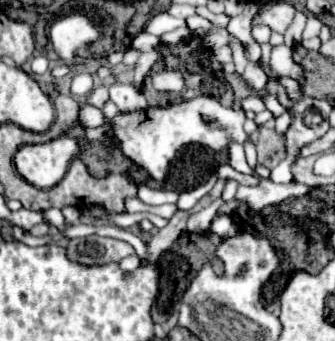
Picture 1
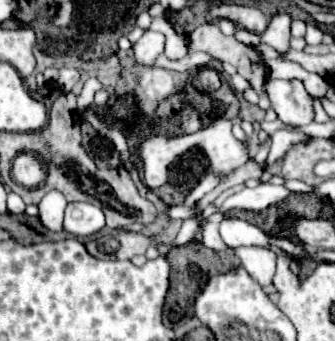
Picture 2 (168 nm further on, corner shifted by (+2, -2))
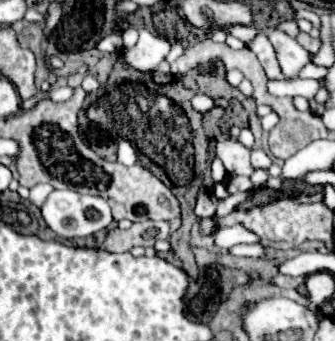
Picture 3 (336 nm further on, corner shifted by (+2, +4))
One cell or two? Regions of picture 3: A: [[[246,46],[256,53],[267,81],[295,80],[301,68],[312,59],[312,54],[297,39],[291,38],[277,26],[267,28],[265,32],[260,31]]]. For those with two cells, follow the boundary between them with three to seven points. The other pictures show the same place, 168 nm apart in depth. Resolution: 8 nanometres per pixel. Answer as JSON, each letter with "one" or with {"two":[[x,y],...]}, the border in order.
{"A":{"two":[[264,32],[264,35],[273,47],[279,68],[288,79]]}}

